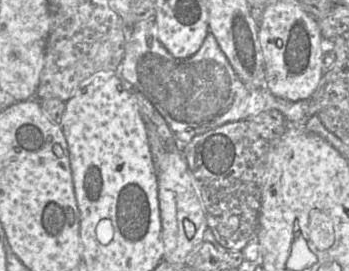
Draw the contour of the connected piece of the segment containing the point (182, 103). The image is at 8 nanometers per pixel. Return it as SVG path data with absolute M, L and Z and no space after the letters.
M154 18L135 23L127 29L119 76L153 104L179 144L187 144L196 135L268 110L279 111L289 124L300 124L309 107L309 100L288 101L273 95L266 87L248 87L237 76L210 32L195 54L187 58L174 57L158 39Z

